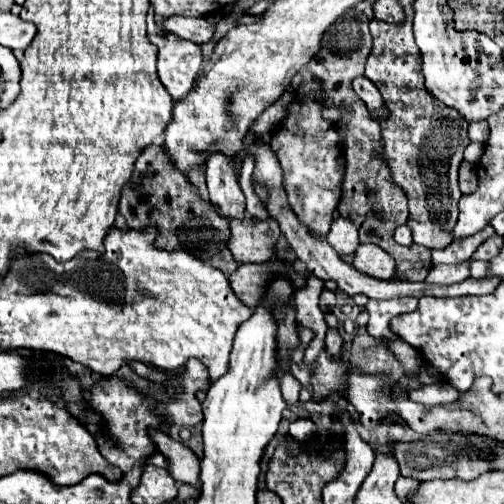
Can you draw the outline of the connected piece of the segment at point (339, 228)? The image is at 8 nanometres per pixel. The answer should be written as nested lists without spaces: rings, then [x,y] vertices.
[[[335,218],[333,224],[331,224],[331,230],[327,234],[327,242],[335,248],[335,252],[339,256],[345,256],[345,254],[353,254],[355,248],[359,246],[359,236],[357,236],[357,230],[355,230],[355,224],[349,222],[349,218]]]

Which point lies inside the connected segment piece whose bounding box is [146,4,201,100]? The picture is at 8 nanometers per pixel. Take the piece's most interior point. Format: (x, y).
(178, 62)

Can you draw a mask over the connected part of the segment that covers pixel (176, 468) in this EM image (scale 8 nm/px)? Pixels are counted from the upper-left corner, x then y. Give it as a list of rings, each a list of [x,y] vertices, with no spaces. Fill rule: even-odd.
[[[149,430],[149,434],[151,434],[151,440],[153,440],[155,448],[167,458],[169,474],[179,482],[187,482],[195,490],[201,490],[199,456],[191,448],[187,448],[185,444],[173,440],[167,432]]]

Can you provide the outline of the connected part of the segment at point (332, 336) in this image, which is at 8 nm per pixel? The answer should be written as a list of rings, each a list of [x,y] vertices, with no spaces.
[[[329,330],[327,338],[325,338],[325,346],[327,346],[327,352],[329,352],[331,358],[339,358],[341,356],[341,344],[343,344],[341,334],[337,334],[335,330]]]

